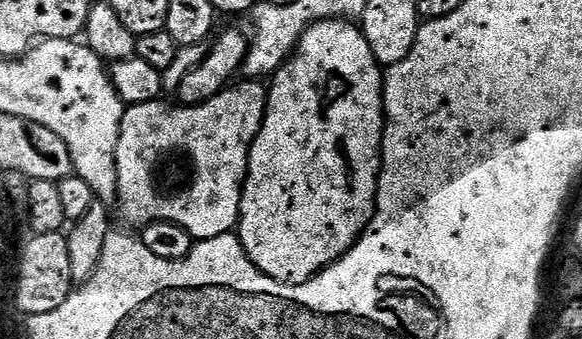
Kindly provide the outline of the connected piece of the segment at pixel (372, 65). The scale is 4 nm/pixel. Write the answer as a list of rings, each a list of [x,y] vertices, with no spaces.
[[[330,19],[315,23],[301,37],[301,42],[293,50],[292,57],[273,74],[267,89],[265,118],[261,129],[249,152],[249,171],[241,190],[241,215],[239,236],[251,263],[259,267],[271,279],[284,285],[302,285],[321,273],[328,265],[333,265],[349,248],[361,238],[369,220],[377,209],[377,180],[381,174],[381,141],[385,137],[385,83],[383,67],[371,51],[360,24],[349,19]]]

